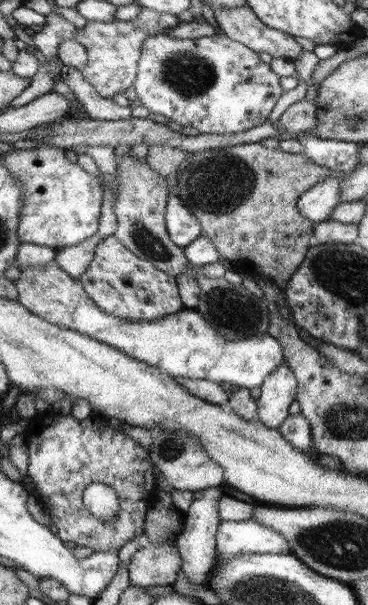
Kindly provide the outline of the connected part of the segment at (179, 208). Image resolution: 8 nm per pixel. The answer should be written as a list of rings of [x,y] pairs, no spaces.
[[[171,191],[168,196],[165,224],[172,242],[183,249],[201,236],[201,228],[192,212],[175,194],[176,191]]]

